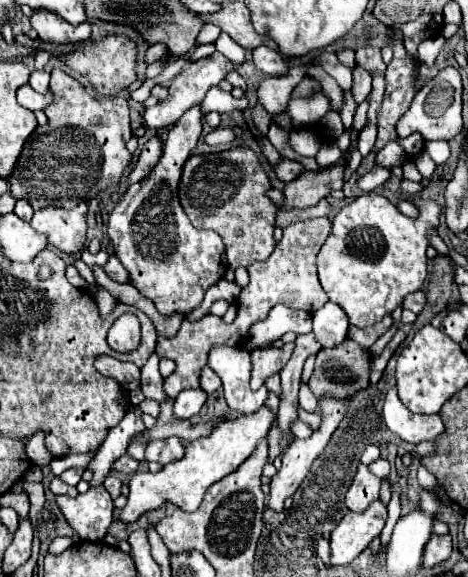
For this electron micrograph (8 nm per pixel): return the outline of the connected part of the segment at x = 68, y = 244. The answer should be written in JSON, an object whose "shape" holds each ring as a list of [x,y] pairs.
{"shape":[[[81,203],[73,209],[43,207],[35,211],[31,225],[49,237],[49,245],[73,255],[81,251],[85,243],[85,231],[87,231],[85,215],[87,215],[87,203]]]}

